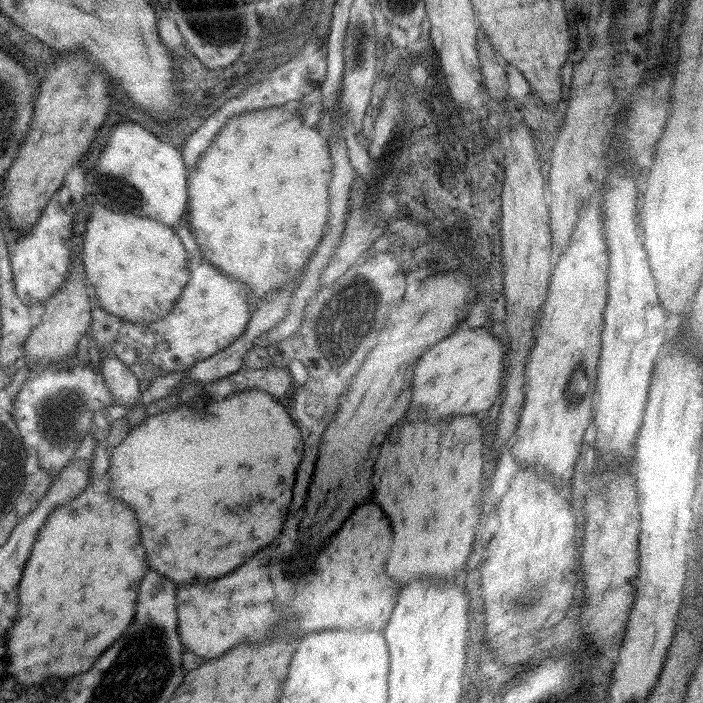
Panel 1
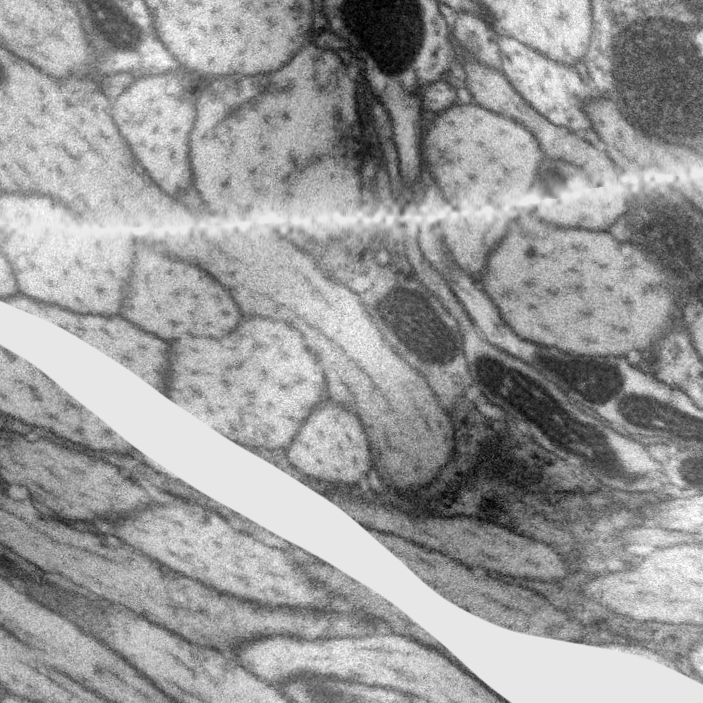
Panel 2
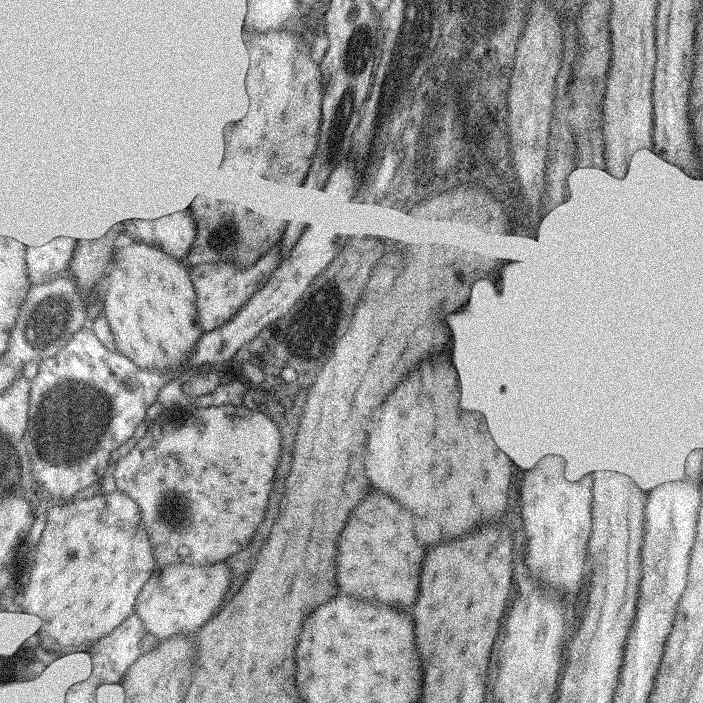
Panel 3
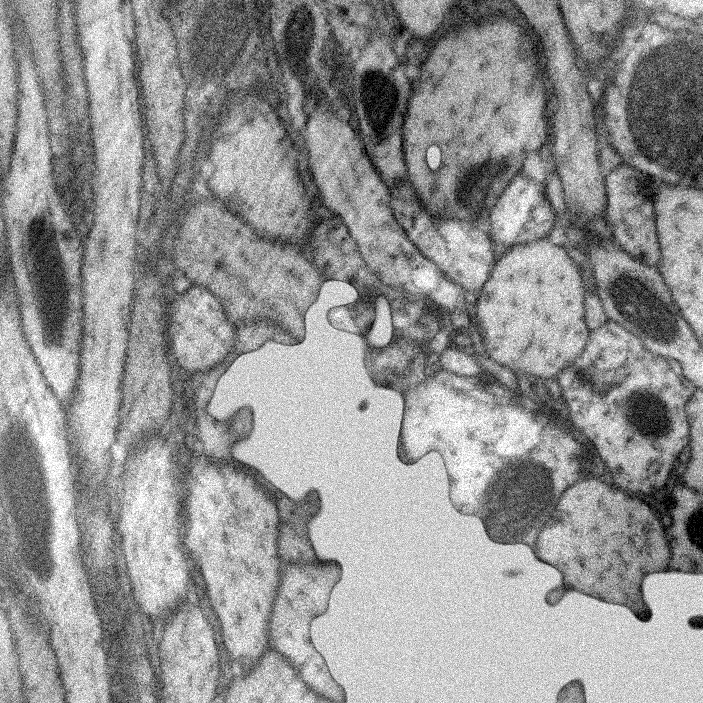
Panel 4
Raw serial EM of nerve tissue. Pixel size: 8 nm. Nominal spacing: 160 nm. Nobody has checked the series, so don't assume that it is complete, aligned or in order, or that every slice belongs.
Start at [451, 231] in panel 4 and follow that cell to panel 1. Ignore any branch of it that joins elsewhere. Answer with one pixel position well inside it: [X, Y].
[214, 307]

